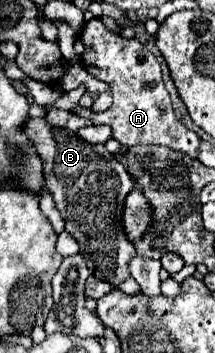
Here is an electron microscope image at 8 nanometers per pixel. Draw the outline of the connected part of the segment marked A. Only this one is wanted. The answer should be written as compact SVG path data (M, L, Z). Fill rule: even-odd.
M93 18L87 22L79 38L85 44L83 52L83 66L89 74L95 78L107 82L111 86L111 96L113 96L113 106L107 112L89 112L87 108L77 108L77 116L91 118L95 124L107 124L113 128L113 138L121 142L123 146L169 146L179 152L189 154L191 158L197 158L197 148L199 148L199 136L185 128L177 118L171 108L169 92L165 90L163 78L161 78L161 66L155 60L155 56L135 38L127 40L121 34L109 32L99 18Z

